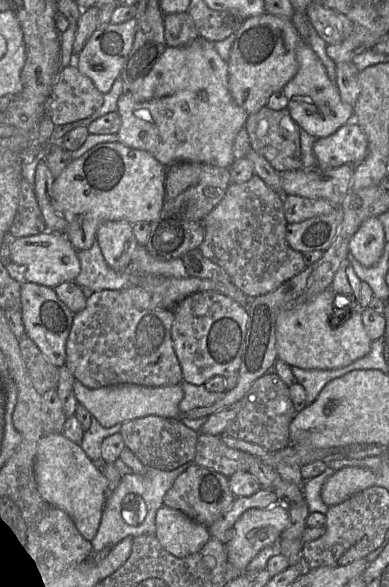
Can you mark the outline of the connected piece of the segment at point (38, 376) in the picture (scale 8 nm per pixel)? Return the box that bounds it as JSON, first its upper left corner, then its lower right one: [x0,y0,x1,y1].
[19,336,59,395]

